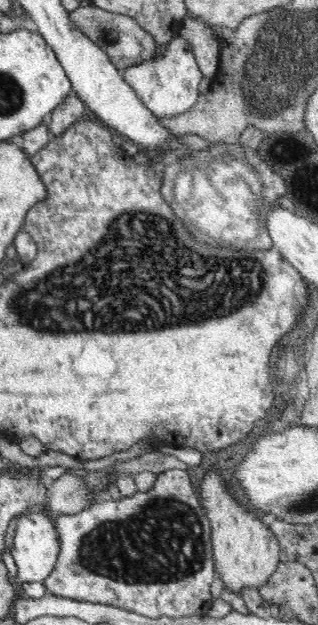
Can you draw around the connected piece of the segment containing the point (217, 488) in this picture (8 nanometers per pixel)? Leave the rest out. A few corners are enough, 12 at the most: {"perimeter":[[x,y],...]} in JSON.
{"perimeter":[[221,480],[203,482],[215,572],[245,598],[277,572],[281,544]]}

